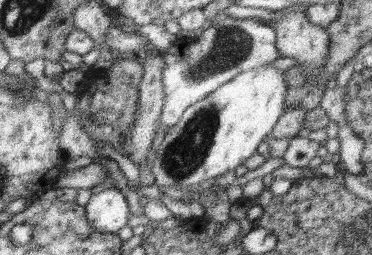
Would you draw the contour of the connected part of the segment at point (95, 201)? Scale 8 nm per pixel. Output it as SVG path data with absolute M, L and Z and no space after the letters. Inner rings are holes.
M106 188L99 193L91 194L84 208L86 221L92 229L100 233L117 234L123 226L128 225L131 211L127 196L117 188Z

